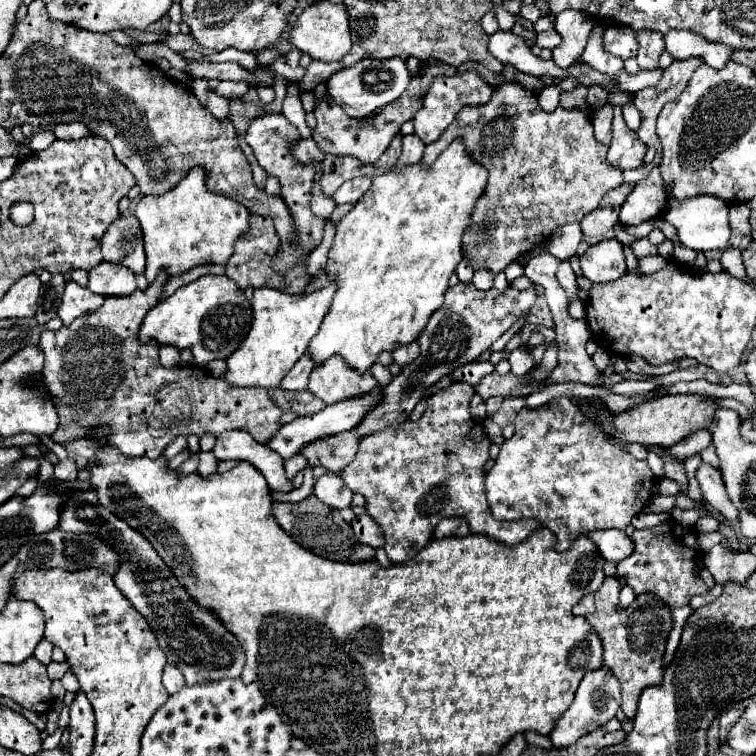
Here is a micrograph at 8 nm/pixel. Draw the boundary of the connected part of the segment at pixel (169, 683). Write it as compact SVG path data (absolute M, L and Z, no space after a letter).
M168 663L163 670L162 683L164 683L166 691L172 695L184 687L184 677L180 675L180 669L176 665Z

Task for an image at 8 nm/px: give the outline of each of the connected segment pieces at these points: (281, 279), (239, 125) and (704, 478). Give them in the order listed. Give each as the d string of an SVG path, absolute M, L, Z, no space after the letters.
M250 215L250 231L248 231L246 237L242 237L236 243L234 255L226 263L226 275L232 281L236 281L236 285L240 289L246 289L246 287L254 287L254 289L256 287L272 287L272 289L278 289L278 291L284 291L284 293L302 293L306 289L308 281L310 281L310 275L306 273L304 263L296 265L288 273L276 273L270 267L274 255L278 253L278 247L280 247L280 239L276 235L276 229L274 229L272 219L258 217L258 215Z
M230 101L230 121L234 123L236 132L239 137L244 137L246 129L248 129L248 123L256 117L256 115L262 115L266 111L264 105L260 103L244 103L244 101Z
M702 463L696 471L696 479L700 483L700 489L702 489L702 495L704 495L704 501L720 511L726 519L738 519L738 511L736 507L732 505L732 501L728 499L726 495L726 487L722 483L722 477L720 477L720 471L708 463Z

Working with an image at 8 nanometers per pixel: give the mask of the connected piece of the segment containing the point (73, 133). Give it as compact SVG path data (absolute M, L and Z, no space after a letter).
M66 123L66 125L56 125L54 135L64 141L76 141L76 139L88 137L90 131L82 123Z

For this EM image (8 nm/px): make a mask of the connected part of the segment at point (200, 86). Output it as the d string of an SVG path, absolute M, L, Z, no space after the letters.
M195 78L192 83L192 91L203 107L206 107L207 94L209 92L208 80L205 78Z

